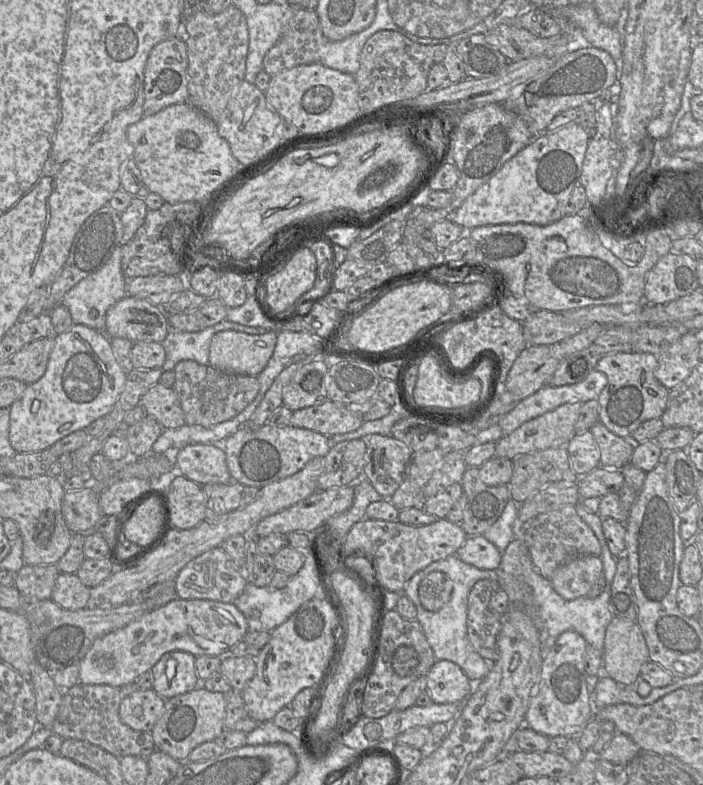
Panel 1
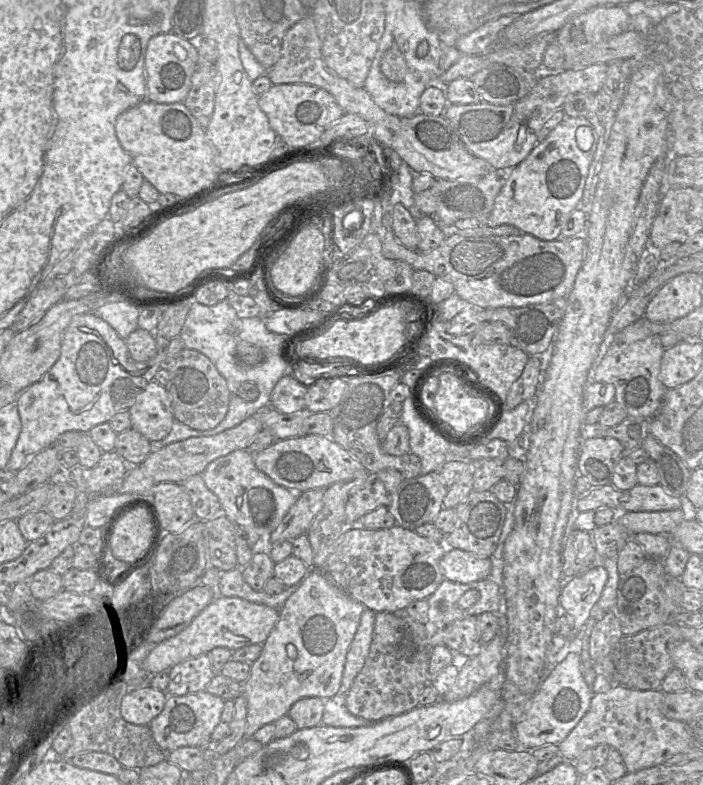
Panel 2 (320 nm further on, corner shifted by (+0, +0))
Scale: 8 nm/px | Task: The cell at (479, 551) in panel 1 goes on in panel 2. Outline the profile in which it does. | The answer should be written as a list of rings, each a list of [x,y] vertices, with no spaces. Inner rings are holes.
[[[447,548],[447,552],[440,559],[440,568],[444,579],[468,584],[488,578],[492,561],[461,549]]]

